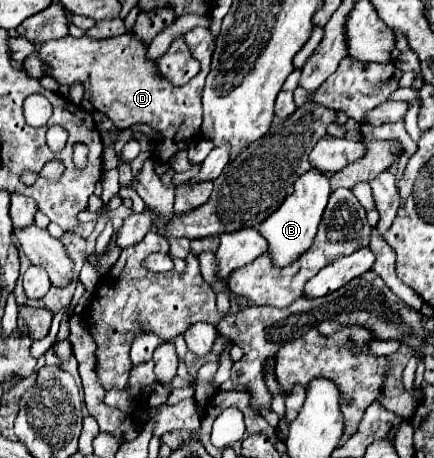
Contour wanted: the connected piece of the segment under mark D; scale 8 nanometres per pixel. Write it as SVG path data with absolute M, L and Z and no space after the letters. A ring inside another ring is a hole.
M193 27L183 37L193 57L201 63L201 71L181 87L161 77L161 73L157 71L157 61L147 57L147 45L139 41L133 33L103 41L89 37L75 39L71 35L57 41L45 41L41 49L37 49L23 61L23 67L35 79L45 73L53 75L59 85L71 85L75 81L81 81L85 85L85 97L91 99L93 107L107 115L117 129L127 129L135 123L147 123L153 131L161 135L153 151L155 161L169 163L177 151L183 151L193 143L193 137L201 135L201 91L209 73L209 63L215 47L215 37L205 27ZM43 63L49 63L49 67L45 67Z

